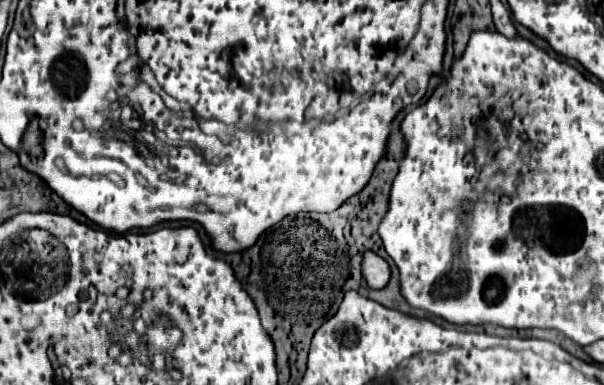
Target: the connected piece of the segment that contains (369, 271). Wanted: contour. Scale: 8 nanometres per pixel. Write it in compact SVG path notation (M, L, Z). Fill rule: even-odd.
M371 250L363 252L361 272L363 272L363 278L367 280L367 284L371 288L383 288L389 282L389 276L391 276L389 264L381 256L371 252Z

